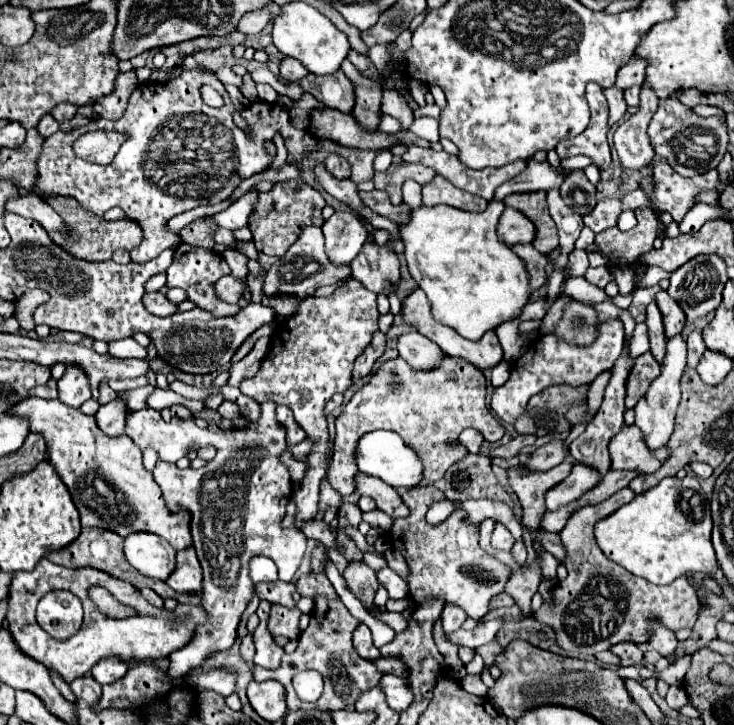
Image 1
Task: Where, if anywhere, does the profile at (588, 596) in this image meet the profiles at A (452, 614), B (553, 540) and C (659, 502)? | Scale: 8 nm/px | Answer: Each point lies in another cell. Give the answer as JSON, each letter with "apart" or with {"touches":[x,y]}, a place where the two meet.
{"A":"apart","B":{"touches":[563,546]},"C":{"touches":[619,563]}}

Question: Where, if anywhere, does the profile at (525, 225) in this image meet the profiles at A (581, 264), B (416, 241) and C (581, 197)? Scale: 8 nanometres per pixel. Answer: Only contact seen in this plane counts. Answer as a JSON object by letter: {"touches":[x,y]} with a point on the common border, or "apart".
{"A":"apart","B":{"touches":[496,231]},"C":"apart"}

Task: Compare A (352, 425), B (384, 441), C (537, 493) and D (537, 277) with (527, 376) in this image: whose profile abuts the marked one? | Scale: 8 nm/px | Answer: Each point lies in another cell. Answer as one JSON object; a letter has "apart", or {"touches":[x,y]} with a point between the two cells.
{"A":{"touches":[499,420]},"B":"apart","C":"apart","D":"apart"}

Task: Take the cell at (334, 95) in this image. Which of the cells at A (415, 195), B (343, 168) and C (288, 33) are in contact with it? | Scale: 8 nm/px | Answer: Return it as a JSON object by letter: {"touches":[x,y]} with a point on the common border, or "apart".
{"A":"apart","B":"apart","C":{"touches":[323,74]}}

